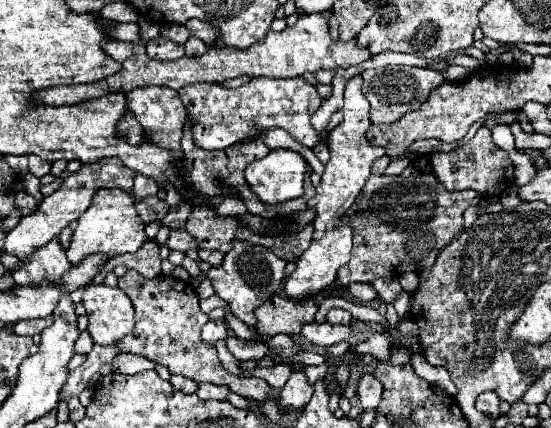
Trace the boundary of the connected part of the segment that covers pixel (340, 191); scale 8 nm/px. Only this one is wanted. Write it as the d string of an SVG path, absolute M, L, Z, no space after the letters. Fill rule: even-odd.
M357 74L349 78L345 86L345 106L343 106L343 122L337 124L329 132L329 152L331 158L325 164L325 172L321 176L321 184L315 188L317 194L309 200L309 206L317 210L317 216L313 220L315 232L311 246L303 252L303 256L297 260L297 268L293 274L285 280L285 294L289 298L303 298L313 296L325 288L329 288L337 276L339 266L349 262L351 254L351 228L347 222L341 222L341 216L347 214L349 206L365 186L369 178L369 170L373 160L385 156L385 148L375 148L367 140L367 130L371 128L369 120L369 100L363 96L363 78Z

